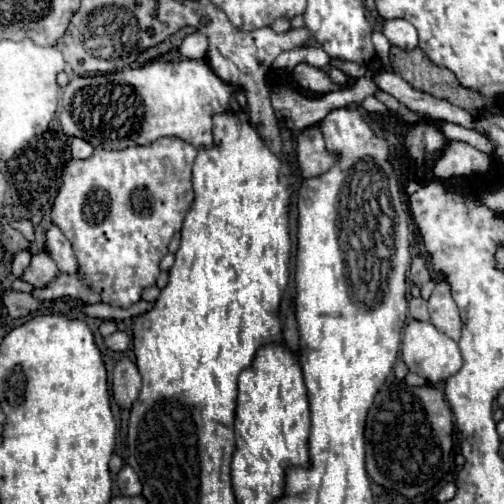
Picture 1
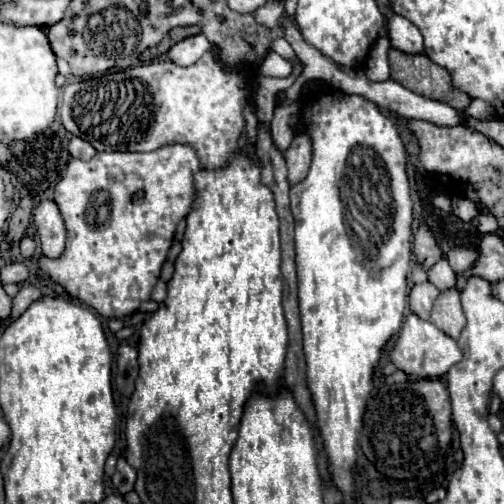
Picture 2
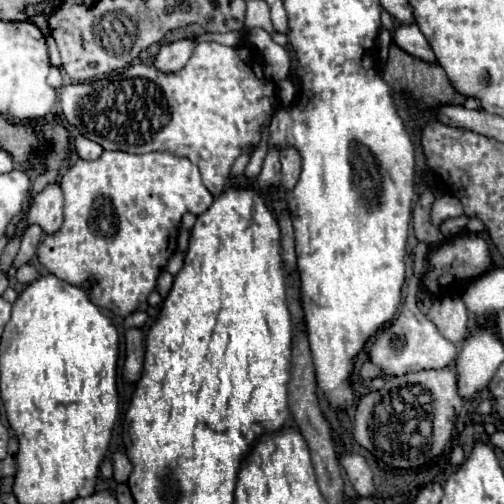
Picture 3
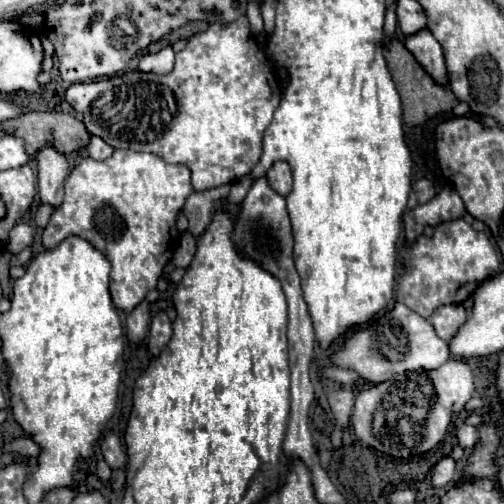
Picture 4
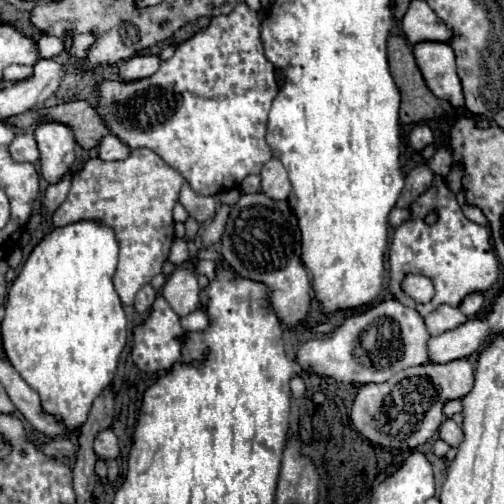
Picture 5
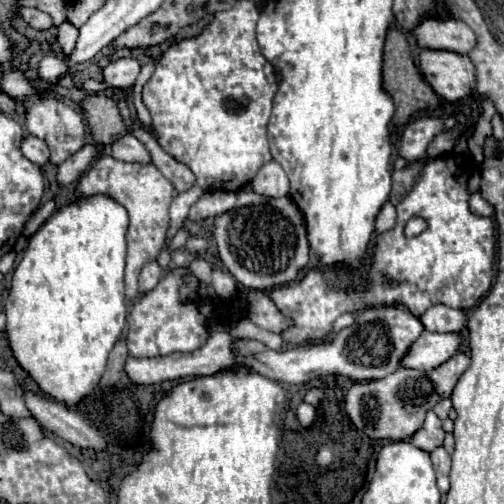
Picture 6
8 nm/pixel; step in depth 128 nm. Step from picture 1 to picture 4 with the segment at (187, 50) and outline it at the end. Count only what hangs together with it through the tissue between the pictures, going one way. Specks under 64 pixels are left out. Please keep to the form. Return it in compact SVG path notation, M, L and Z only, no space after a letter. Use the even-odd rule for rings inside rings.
M168 46L156 54L142 56L136 70L152 72L152 74L168 74L172 70L172 64L174 64L174 50Z

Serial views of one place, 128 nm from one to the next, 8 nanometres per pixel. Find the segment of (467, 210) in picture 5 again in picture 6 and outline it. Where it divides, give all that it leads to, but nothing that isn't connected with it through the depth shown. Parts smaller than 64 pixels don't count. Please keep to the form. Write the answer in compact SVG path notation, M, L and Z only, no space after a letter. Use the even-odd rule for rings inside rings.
M472 194L472 198L470 198L470 208L472 208L472 212L476 212L478 216L494 216L492 204L486 202L480 194Z

